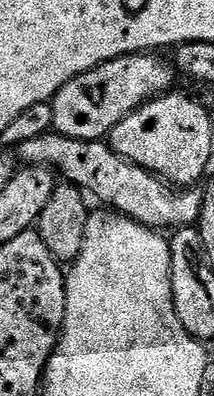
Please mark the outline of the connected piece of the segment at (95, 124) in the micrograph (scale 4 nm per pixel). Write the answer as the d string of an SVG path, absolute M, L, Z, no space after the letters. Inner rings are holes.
M141 52L124 54L92 70L82 72L71 78L67 84L54 95L50 103L52 107L52 130L71 138L94 140L99 142L108 135L123 118L153 98L169 93L173 89L172 74L174 70L155 53Z

